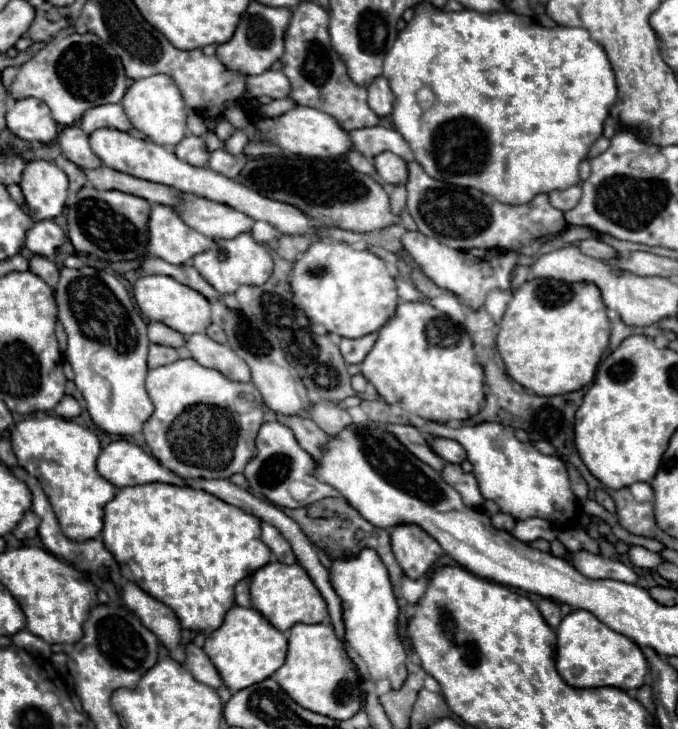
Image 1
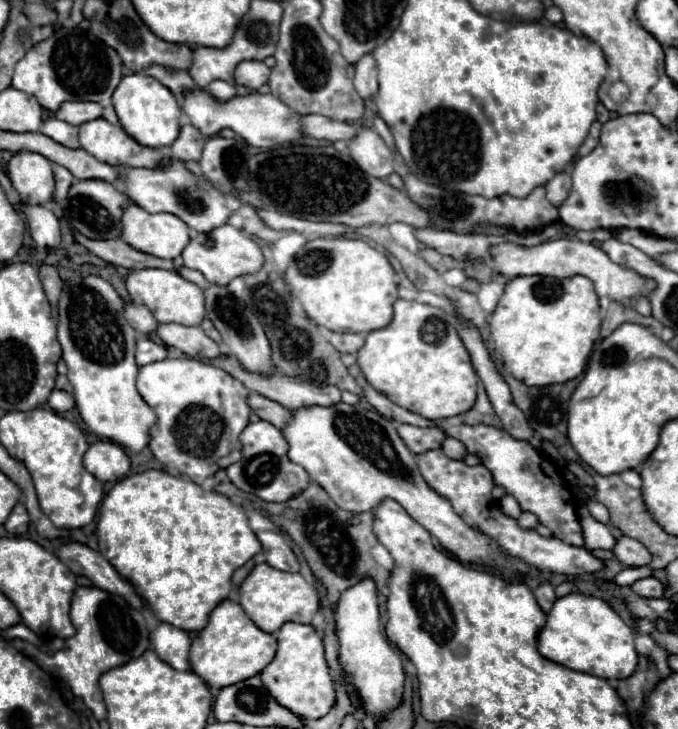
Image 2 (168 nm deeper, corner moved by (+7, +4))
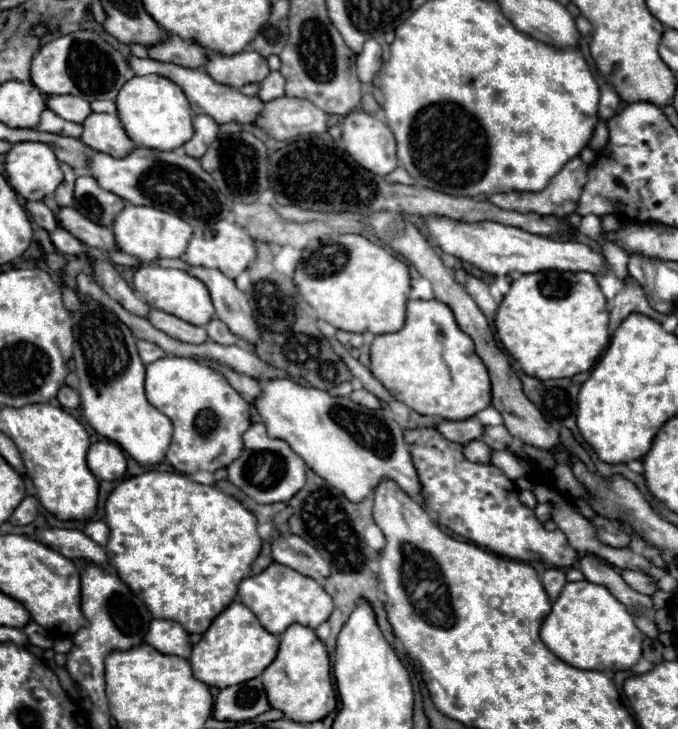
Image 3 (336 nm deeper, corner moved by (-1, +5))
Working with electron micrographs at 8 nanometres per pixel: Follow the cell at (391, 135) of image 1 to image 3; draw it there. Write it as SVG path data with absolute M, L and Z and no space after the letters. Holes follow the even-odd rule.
M278 97L264 103L256 125L274 139L294 139L300 135L320 135L328 131L330 117L306 99Z

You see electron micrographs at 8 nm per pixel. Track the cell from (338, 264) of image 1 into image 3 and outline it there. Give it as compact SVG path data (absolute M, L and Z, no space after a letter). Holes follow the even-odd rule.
M330 235L312 249L304 249L294 283L316 315L342 331L382 335L404 325L410 293L408 267L388 249L362 235Z

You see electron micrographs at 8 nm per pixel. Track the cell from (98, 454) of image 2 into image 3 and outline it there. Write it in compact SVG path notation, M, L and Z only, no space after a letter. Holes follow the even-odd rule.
M106 439L94 443L88 449L86 461L88 461L90 471L98 479L104 479L104 481L122 479L124 473L126 473L126 465L128 465L126 457L124 457L124 451L120 449L120 445L112 443L112 441L106 441Z

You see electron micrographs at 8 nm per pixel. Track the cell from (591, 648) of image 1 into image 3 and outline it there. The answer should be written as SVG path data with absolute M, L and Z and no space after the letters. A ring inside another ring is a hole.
M590 581L566 583L540 629L544 645L562 661L578 669L630 671L642 657L642 631L634 625L626 607L612 593Z

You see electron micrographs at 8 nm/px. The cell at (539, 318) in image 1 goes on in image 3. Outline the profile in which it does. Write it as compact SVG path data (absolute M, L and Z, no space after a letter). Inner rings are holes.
M540 271L532 275L520 275L512 281L510 291L502 299L496 313L496 331L506 351L520 363L520 369L540 381L564 379L590 371L602 349L610 341L606 297L592 273L564 273L564 271Z

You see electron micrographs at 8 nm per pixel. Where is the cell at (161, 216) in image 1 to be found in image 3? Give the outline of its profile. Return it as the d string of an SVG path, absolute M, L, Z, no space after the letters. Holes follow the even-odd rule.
M126 205L124 211L116 217L114 225L116 245L120 251L138 257L142 263L152 263L156 259L176 259L186 253L188 241L192 237L192 227L184 223L178 215L154 209L154 207L138 207L138 205Z

